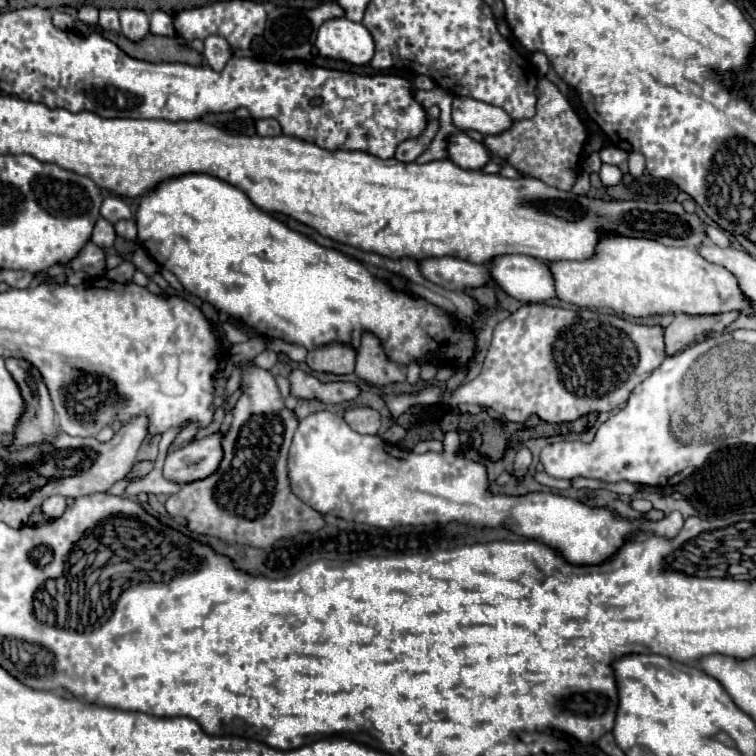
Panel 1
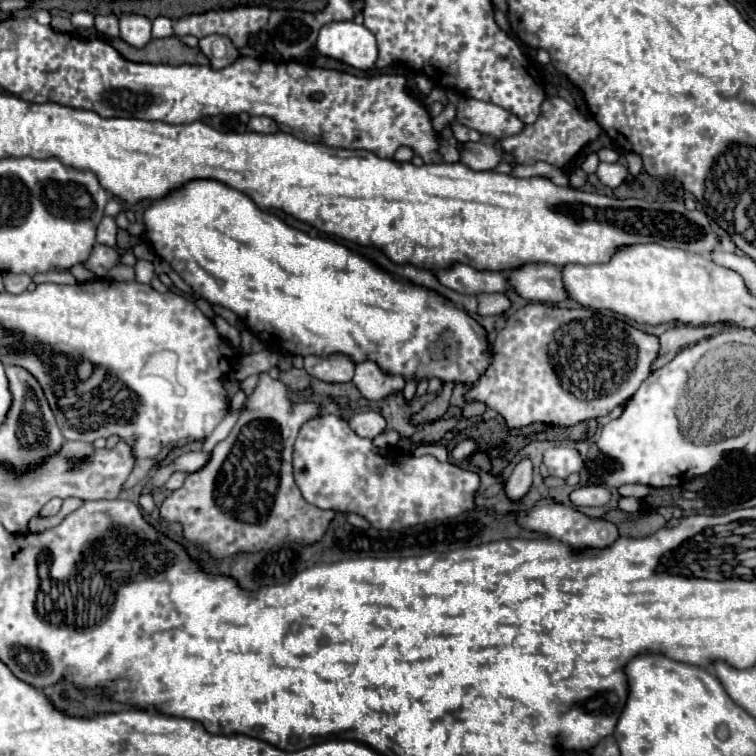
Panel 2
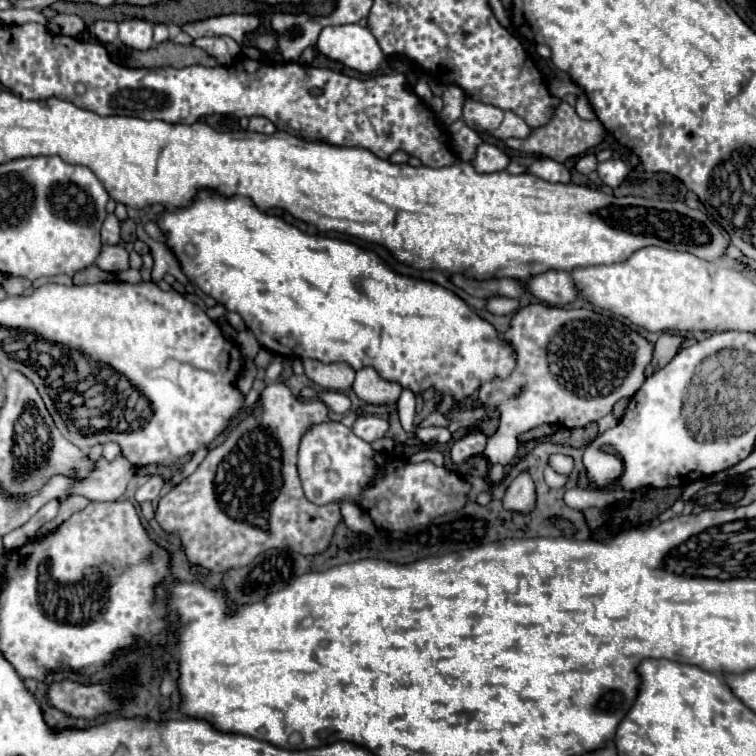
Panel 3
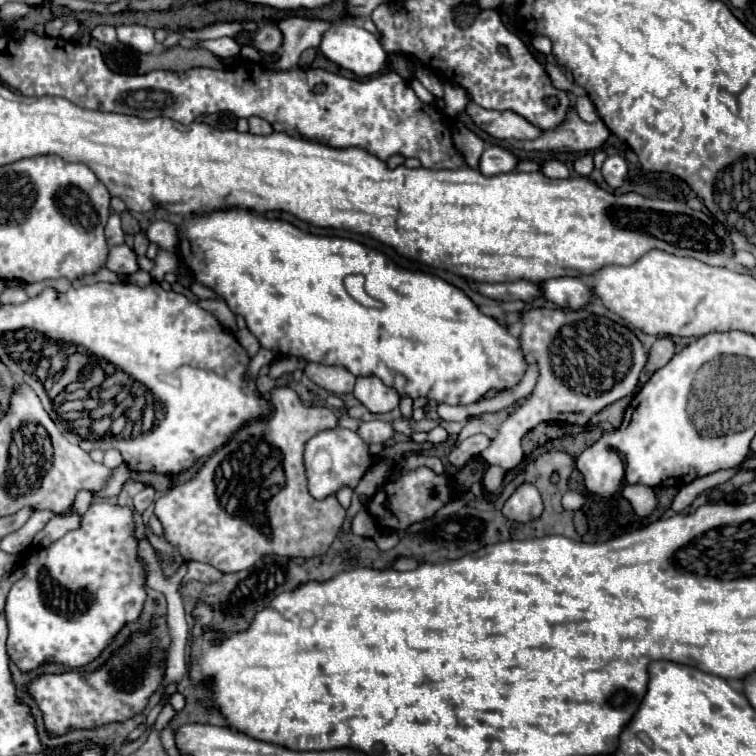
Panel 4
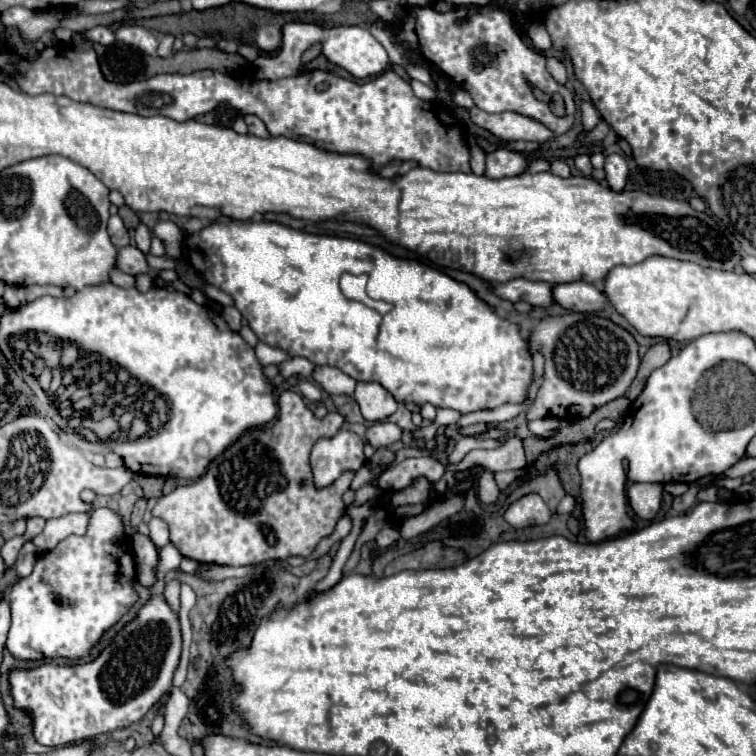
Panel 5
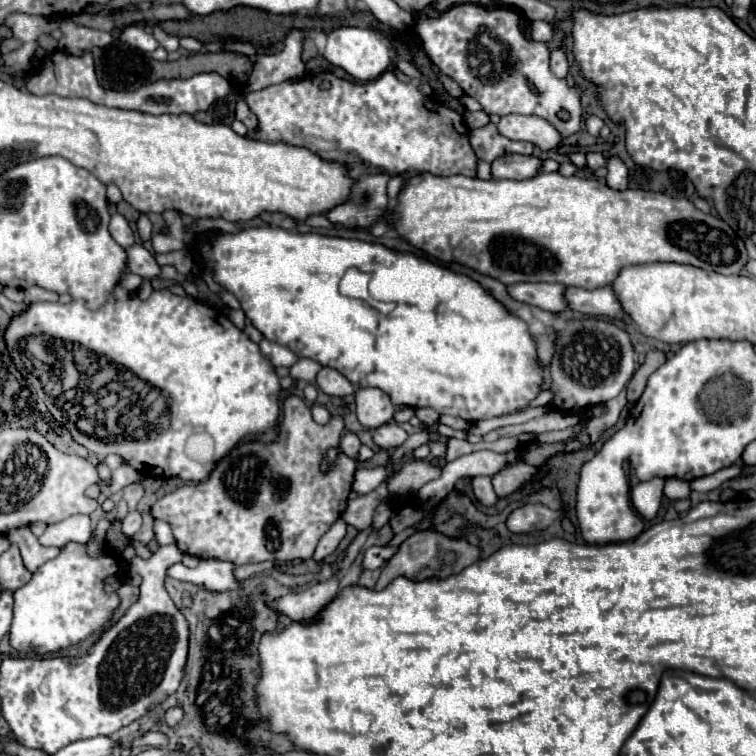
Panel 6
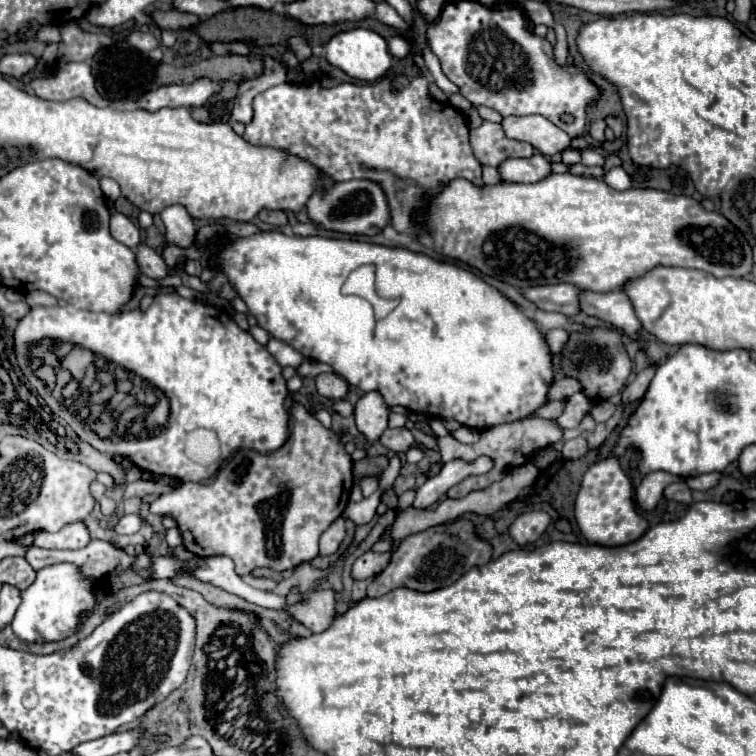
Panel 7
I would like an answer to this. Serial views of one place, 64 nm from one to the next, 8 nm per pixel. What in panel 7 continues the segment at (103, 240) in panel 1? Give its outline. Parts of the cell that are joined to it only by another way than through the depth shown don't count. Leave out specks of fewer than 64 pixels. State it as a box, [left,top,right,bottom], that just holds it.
[110,212,142,248]

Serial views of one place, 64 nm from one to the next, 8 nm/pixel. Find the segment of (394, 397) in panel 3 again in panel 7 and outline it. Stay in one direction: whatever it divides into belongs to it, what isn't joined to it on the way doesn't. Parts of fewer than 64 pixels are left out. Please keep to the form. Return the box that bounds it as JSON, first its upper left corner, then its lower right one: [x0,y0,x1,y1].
[354,392,390,444]

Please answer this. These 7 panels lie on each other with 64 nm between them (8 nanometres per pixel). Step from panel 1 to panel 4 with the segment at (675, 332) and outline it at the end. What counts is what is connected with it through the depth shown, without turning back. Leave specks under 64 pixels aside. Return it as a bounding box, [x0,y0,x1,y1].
[636,338,674,392]

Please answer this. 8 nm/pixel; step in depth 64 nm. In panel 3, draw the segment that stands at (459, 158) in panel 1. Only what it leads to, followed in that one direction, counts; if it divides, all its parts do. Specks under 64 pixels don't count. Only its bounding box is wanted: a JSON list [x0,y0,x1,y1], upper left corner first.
[472,144,510,174]

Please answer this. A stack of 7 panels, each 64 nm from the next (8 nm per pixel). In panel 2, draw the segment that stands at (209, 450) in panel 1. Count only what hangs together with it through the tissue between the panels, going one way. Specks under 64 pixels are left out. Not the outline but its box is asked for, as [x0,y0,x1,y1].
[166,450,210,474]

